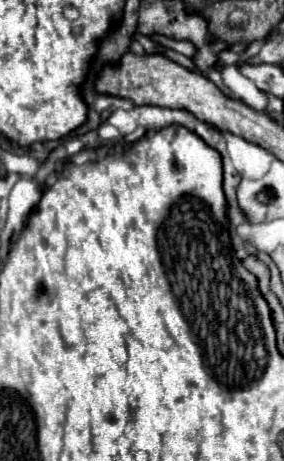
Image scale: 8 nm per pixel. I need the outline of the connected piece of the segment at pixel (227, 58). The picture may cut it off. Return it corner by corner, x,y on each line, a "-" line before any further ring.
224,49
224,51
220,51
218,53
218,59
216,59
216,69
222,69
224,65
230,65
230,63
238,63
238,59
240,59
240,55
238,53
234,53
232,49

